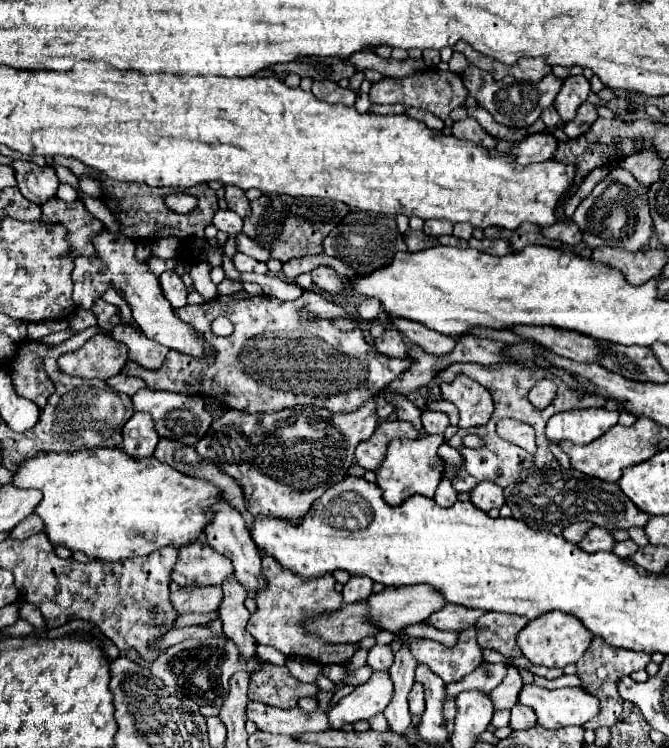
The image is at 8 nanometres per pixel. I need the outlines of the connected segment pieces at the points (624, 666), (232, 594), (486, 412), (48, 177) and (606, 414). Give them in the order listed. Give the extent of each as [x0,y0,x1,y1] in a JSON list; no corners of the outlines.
[[576,638,650,730],[218,576,256,656],[440,374,494,428],[12,160,60,206],[546,408,618,444]]

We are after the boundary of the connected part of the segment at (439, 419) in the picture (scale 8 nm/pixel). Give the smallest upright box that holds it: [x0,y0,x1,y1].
[422,412,448,434]

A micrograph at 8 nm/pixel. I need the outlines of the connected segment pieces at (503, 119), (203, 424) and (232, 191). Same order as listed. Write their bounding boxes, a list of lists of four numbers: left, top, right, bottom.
[[462,66,562,128],[132,388,214,446],[224,186,250,216]]

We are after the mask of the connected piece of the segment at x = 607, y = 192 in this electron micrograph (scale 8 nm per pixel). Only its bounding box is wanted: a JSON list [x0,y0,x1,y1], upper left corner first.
[572,168,652,250]

